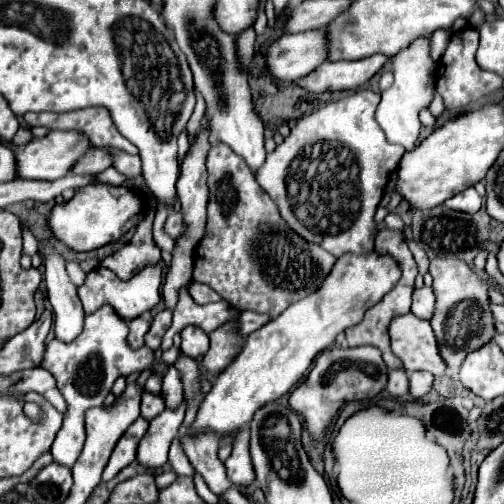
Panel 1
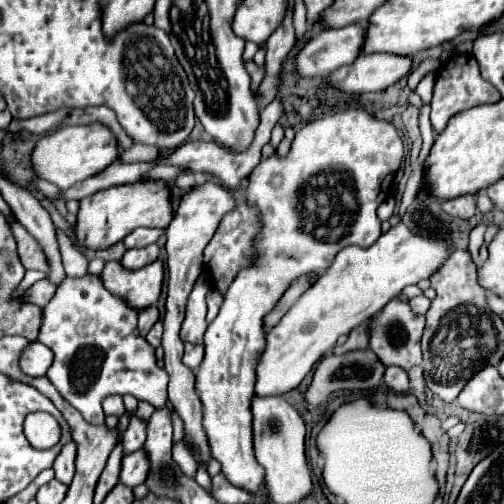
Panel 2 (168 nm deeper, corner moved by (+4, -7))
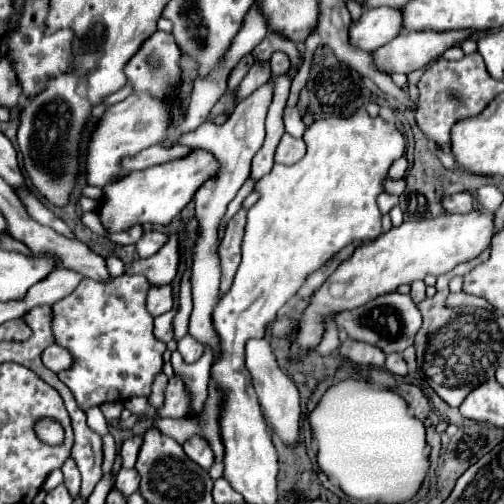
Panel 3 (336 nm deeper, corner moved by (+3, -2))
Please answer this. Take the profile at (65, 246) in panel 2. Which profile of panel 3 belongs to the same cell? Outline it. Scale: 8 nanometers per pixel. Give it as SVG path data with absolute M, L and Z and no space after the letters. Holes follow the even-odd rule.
M19 188L19 190L17 190L17 196L19 196L19 200L25 204L25 208L27 208L27 212L31 214L33 220L37 220L39 224L45 224L45 226L49 226L49 228L53 228L53 230L57 230L57 232L61 232L61 234L67 234L67 236L75 238L73 232L67 228L67 224L65 224L63 220L59 220L57 216L53 216L53 214L37 200L37 196L35 196L33 192Z

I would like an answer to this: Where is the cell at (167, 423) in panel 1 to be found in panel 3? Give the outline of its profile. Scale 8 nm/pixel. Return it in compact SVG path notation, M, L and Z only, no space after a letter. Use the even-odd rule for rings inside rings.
M121 468L117 478L115 478L115 488L123 494L123 496L131 496L133 492L139 490L139 474L137 470L125 470Z

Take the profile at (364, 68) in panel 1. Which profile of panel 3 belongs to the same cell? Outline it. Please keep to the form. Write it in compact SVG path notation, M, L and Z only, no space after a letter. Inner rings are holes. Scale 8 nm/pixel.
M445 30L445 32L401 32L395 40L391 40L389 44L377 48L375 54L375 66L381 72L387 74L409 74L413 70L421 70L427 64L431 64L433 60L437 60L445 50L465 42L469 36L473 36L477 30Z

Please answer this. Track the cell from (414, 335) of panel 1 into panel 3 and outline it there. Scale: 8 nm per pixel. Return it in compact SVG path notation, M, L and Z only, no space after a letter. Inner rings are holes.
M389 292L383 296L377 296L373 302L367 302L359 308L353 310L343 310L339 314L333 314L333 320L337 326L341 326L349 338L373 344L381 348L385 354L389 352L403 352L409 348L415 340L417 330L421 328L421 314L409 294L399 294L399 292Z

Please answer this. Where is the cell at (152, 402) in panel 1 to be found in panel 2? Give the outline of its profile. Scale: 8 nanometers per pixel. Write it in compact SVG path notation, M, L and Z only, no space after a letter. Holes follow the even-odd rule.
M132 415L130 425L128 425L128 429L124 431L124 437L122 437L124 451L132 453L132 451L144 447L144 441L146 441L146 421Z

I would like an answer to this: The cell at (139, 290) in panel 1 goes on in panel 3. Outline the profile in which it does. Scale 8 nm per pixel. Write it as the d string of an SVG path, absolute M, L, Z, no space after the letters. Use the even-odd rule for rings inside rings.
M173 234L155 256L127 264L127 274L145 274L153 286L163 286L173 282L179 270L179 262L181 262L179 236Z

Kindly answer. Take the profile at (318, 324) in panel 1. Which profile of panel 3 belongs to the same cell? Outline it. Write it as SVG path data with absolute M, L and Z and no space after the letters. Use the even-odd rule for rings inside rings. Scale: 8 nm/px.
M473 208L467 214L441 214L435 218L409 220L389 232L381 234L375 242L359 246L349 260L345 260L335 274L313 294L311 304L301 314L301 328L295 342L295 352L303 354L315 348L323 334L323 316L331 318L333 312L351 310L365 302L397 290L401 284L423 280L425 276L441 276L451 272L457 264L477 258L483 250L491 248L495 236L495 214L483 208Z

